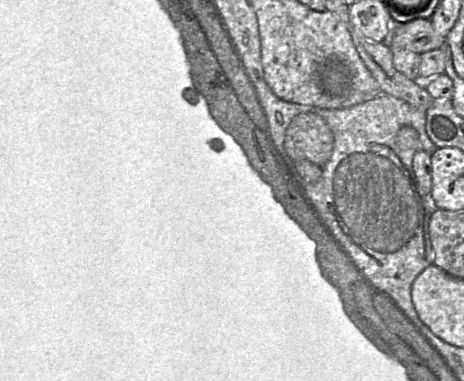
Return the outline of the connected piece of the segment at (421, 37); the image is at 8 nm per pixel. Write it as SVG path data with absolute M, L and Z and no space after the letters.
M416 19L406 24L392 25L388 40L384 40L391 50L408 50L418 54L438 49L445 44L431 20Z

